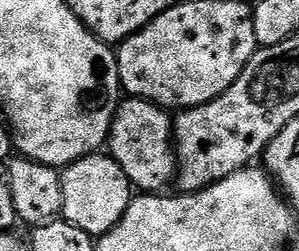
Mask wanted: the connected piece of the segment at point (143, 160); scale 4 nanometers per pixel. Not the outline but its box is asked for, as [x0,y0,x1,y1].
[107,97,176,193]

